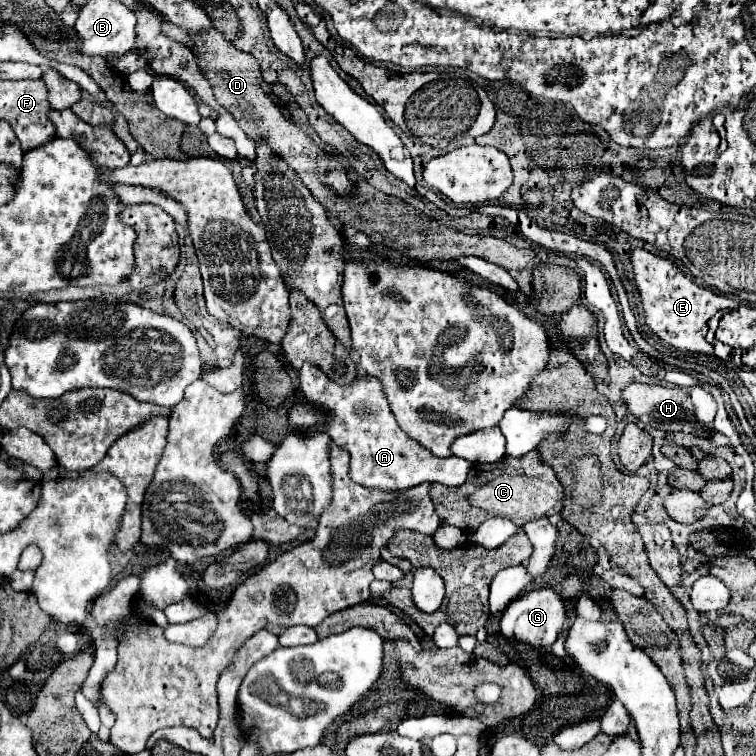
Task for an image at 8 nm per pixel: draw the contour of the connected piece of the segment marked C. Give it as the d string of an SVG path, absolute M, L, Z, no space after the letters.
M536 453L524 457L502 457L498 463L472 465L464 485L448 487L442 483L432 485L432 501L436 503L440 521L444 525L456 525L464 533L472 533L490 517L506 517L514 525L522 527L528 521L550 517L560 513L564 501L564 487L558 481L550 463L544 463Z

